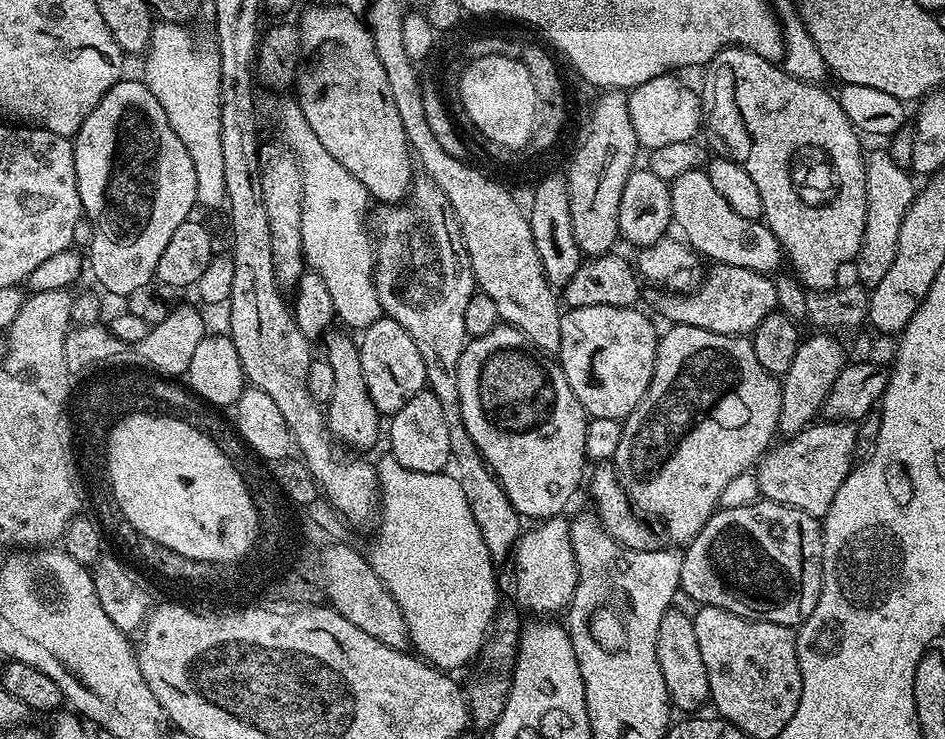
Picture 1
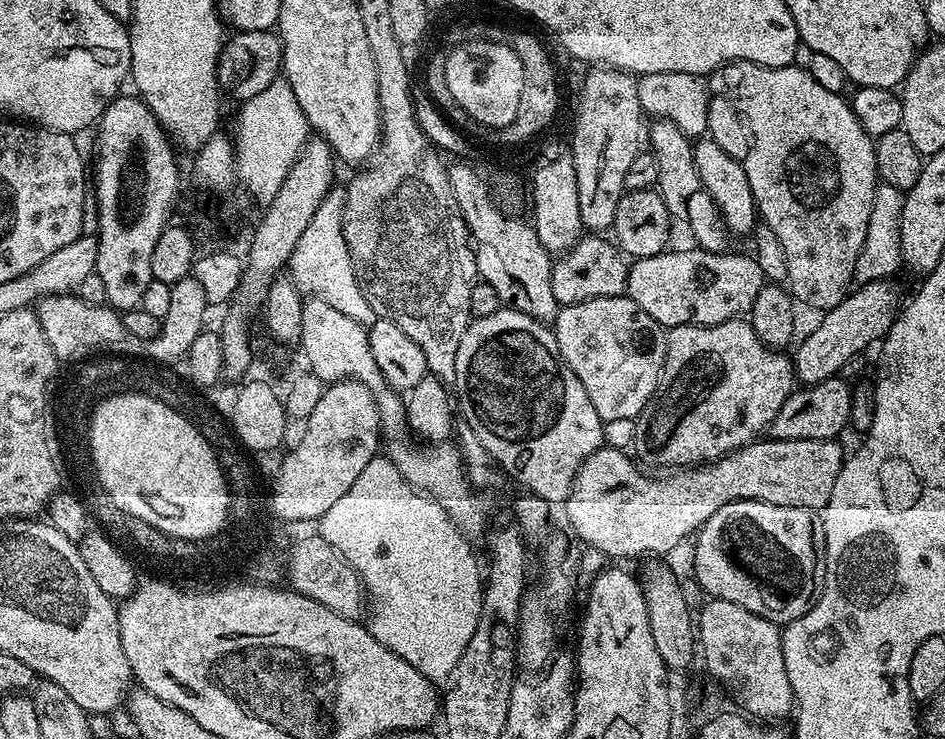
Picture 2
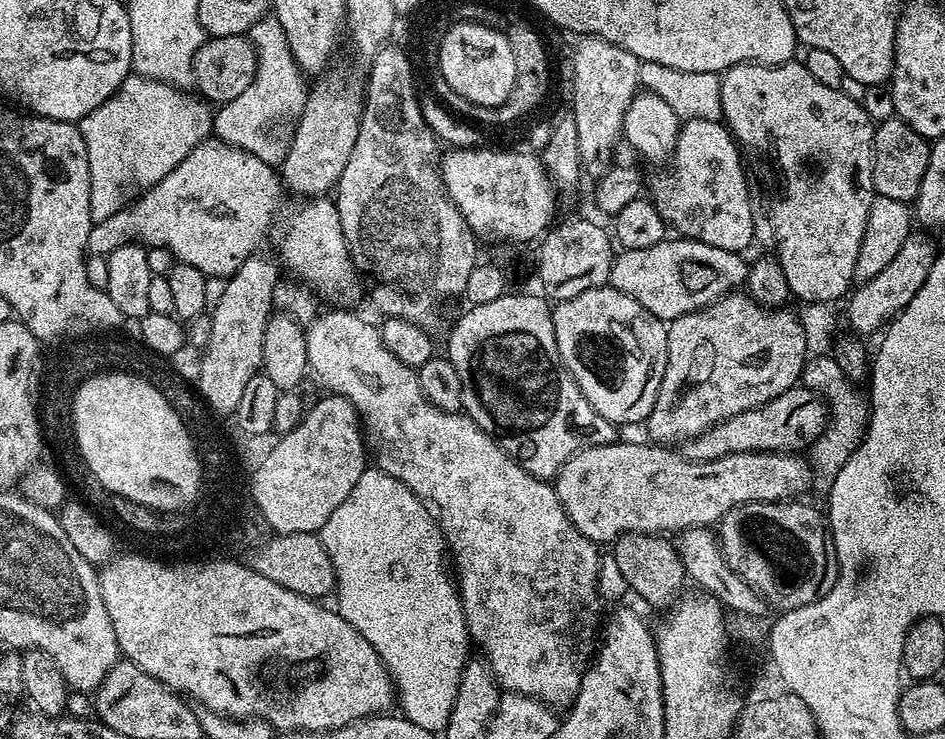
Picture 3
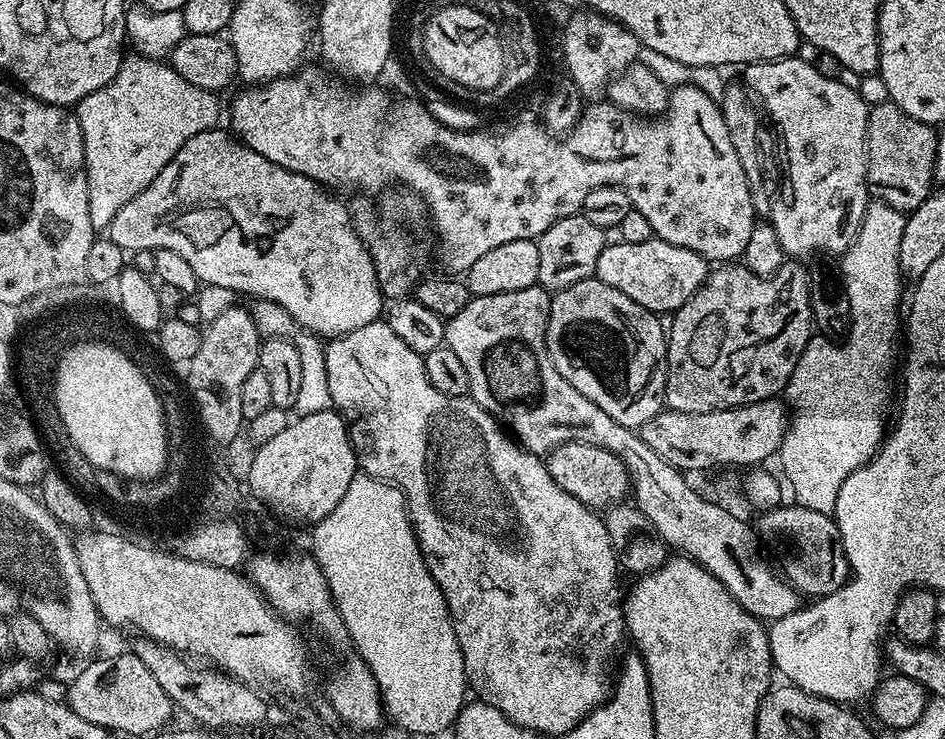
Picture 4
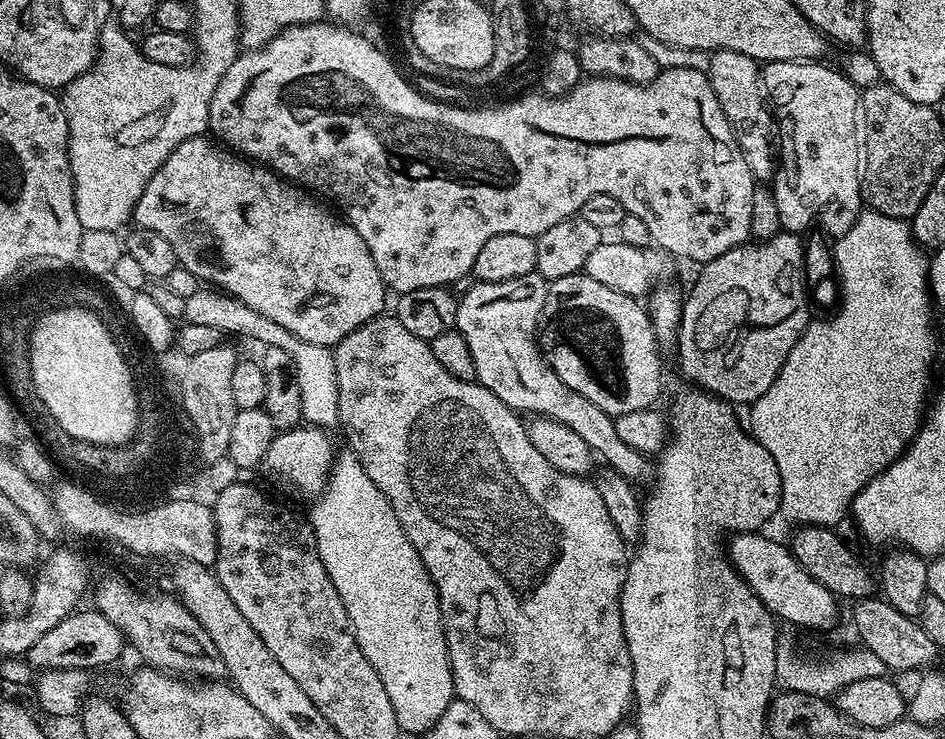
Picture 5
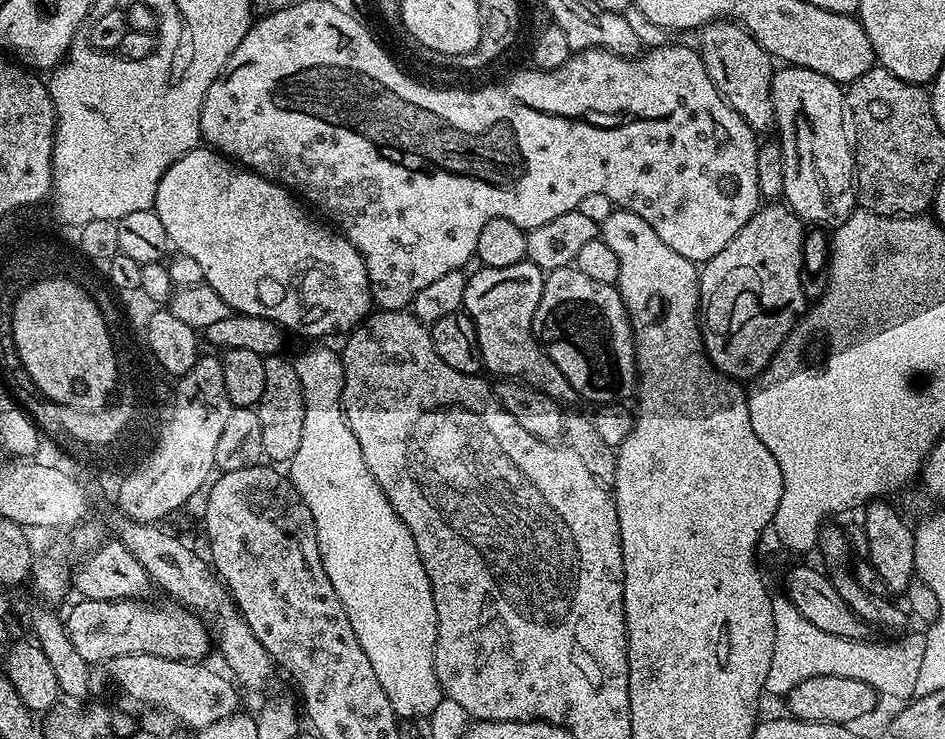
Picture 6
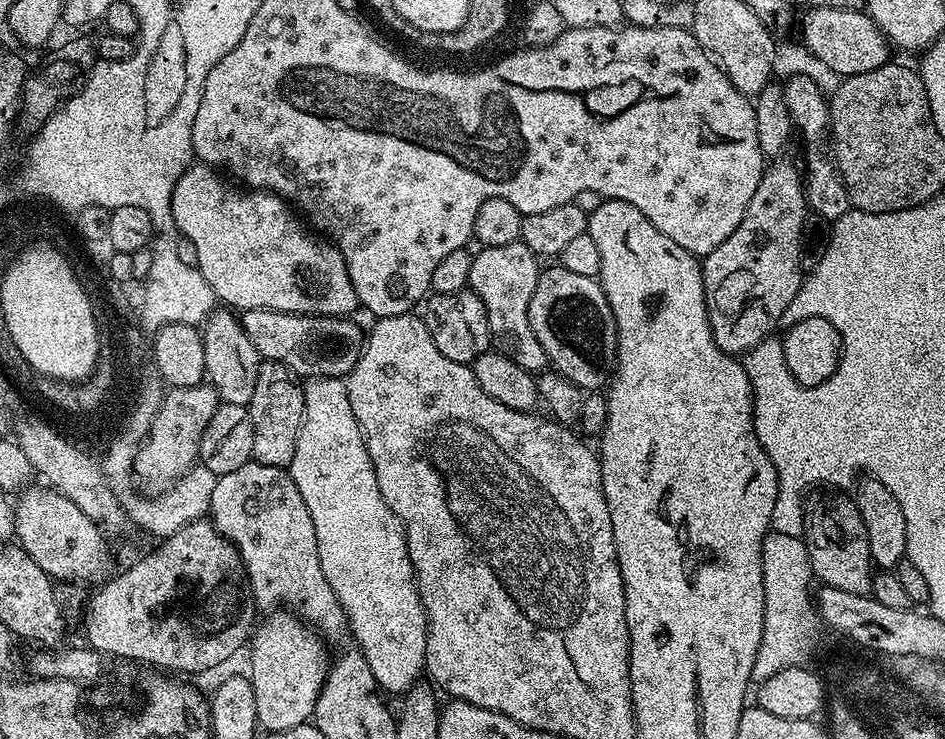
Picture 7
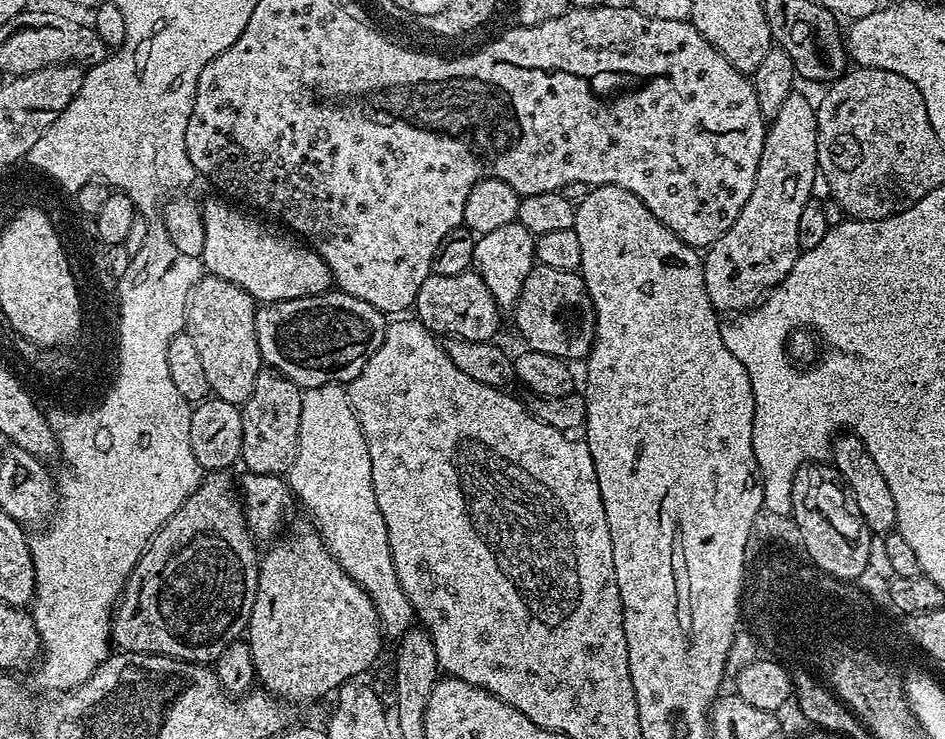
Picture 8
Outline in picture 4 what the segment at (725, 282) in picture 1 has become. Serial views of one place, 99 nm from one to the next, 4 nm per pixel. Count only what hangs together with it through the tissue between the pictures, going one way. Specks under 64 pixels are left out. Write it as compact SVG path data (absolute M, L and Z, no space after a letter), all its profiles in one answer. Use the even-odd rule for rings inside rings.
M655 238L646 242L605 243L602 254L598 254L598 266L595 279L622 290L626 298L634 298L638 306L657 314L674 314L695 294L708 280L709 261L694 250L682 250L665 240Z

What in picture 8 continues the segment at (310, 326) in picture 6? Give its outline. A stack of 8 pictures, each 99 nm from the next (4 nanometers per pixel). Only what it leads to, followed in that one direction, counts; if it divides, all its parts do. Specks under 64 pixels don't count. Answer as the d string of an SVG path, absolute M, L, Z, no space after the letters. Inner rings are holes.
M224 200L203 201L202 211L206 230L203 267L211 275L234 282L234 286L252 295L253 300L273 304L279 300L317 296L333 287L326 262L322 262L307 243L297 242L291 235L283 236L267 228L263 219L255 220Z

